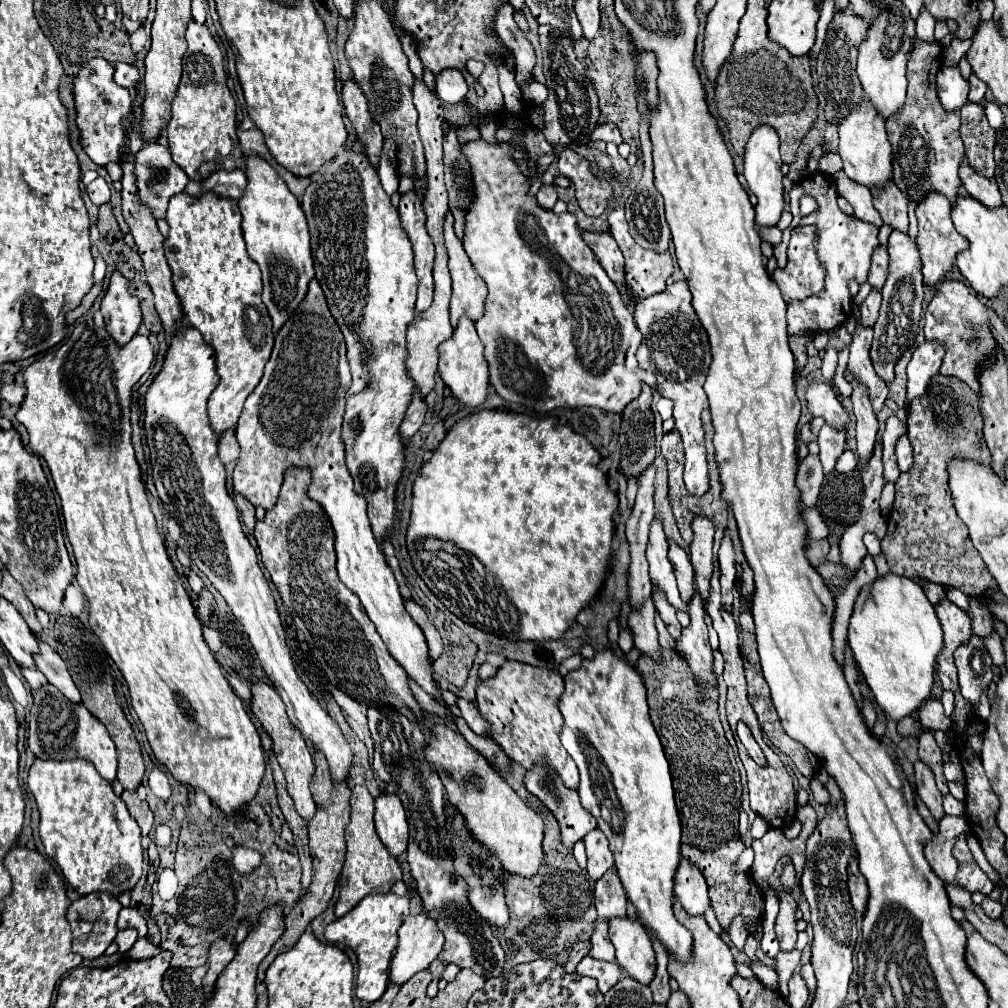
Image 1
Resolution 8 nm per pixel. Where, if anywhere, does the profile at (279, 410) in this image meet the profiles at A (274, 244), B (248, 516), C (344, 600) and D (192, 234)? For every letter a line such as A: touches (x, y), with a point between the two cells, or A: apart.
A: touches (296, 307)
B: touches (245, 498)
C: touches (336, 562)
D: touches (258, 381)

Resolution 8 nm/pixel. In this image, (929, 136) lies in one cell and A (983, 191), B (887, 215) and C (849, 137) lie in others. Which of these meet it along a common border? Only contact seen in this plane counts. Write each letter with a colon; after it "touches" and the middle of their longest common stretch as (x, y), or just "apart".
A: touches (959, 174)
B: touches (899, 189)
C: touches (891, 149)

